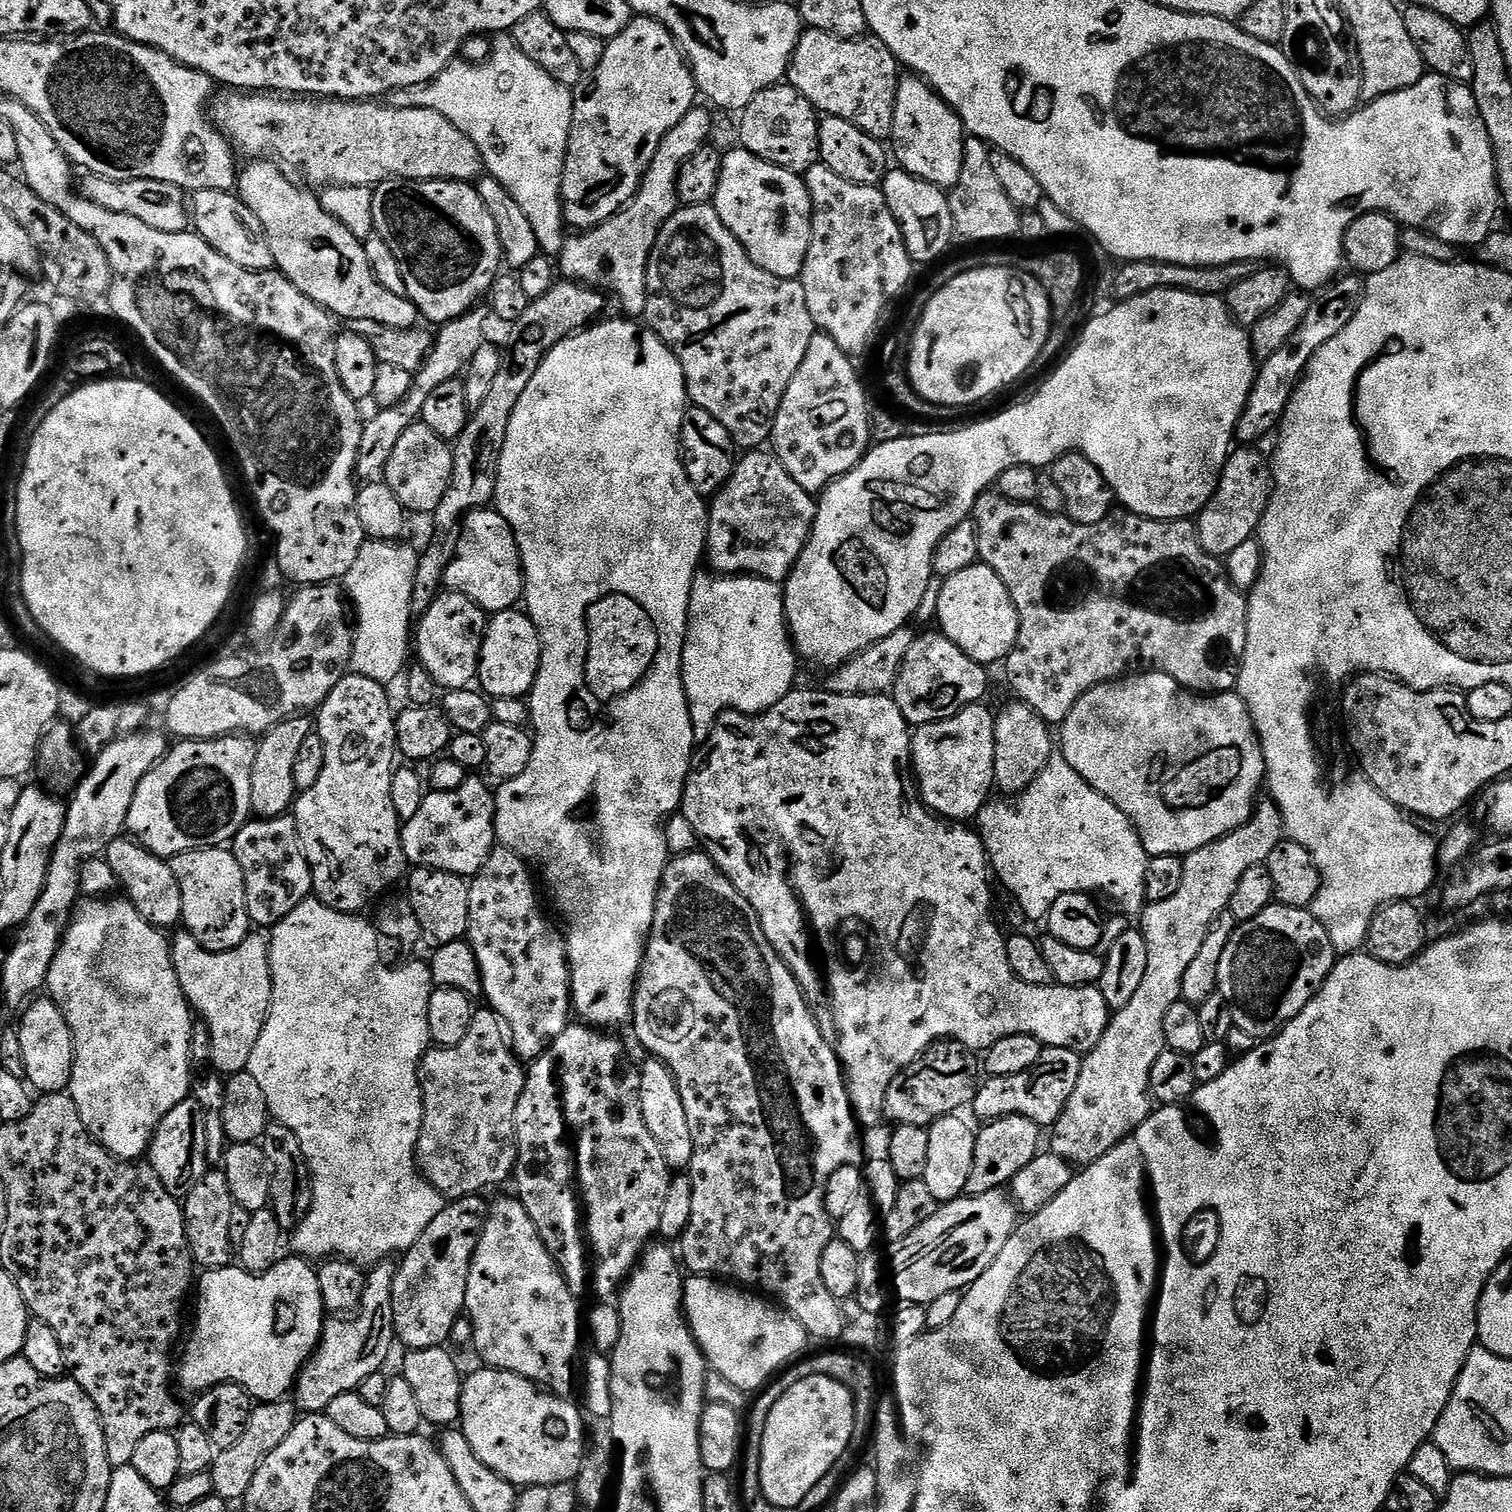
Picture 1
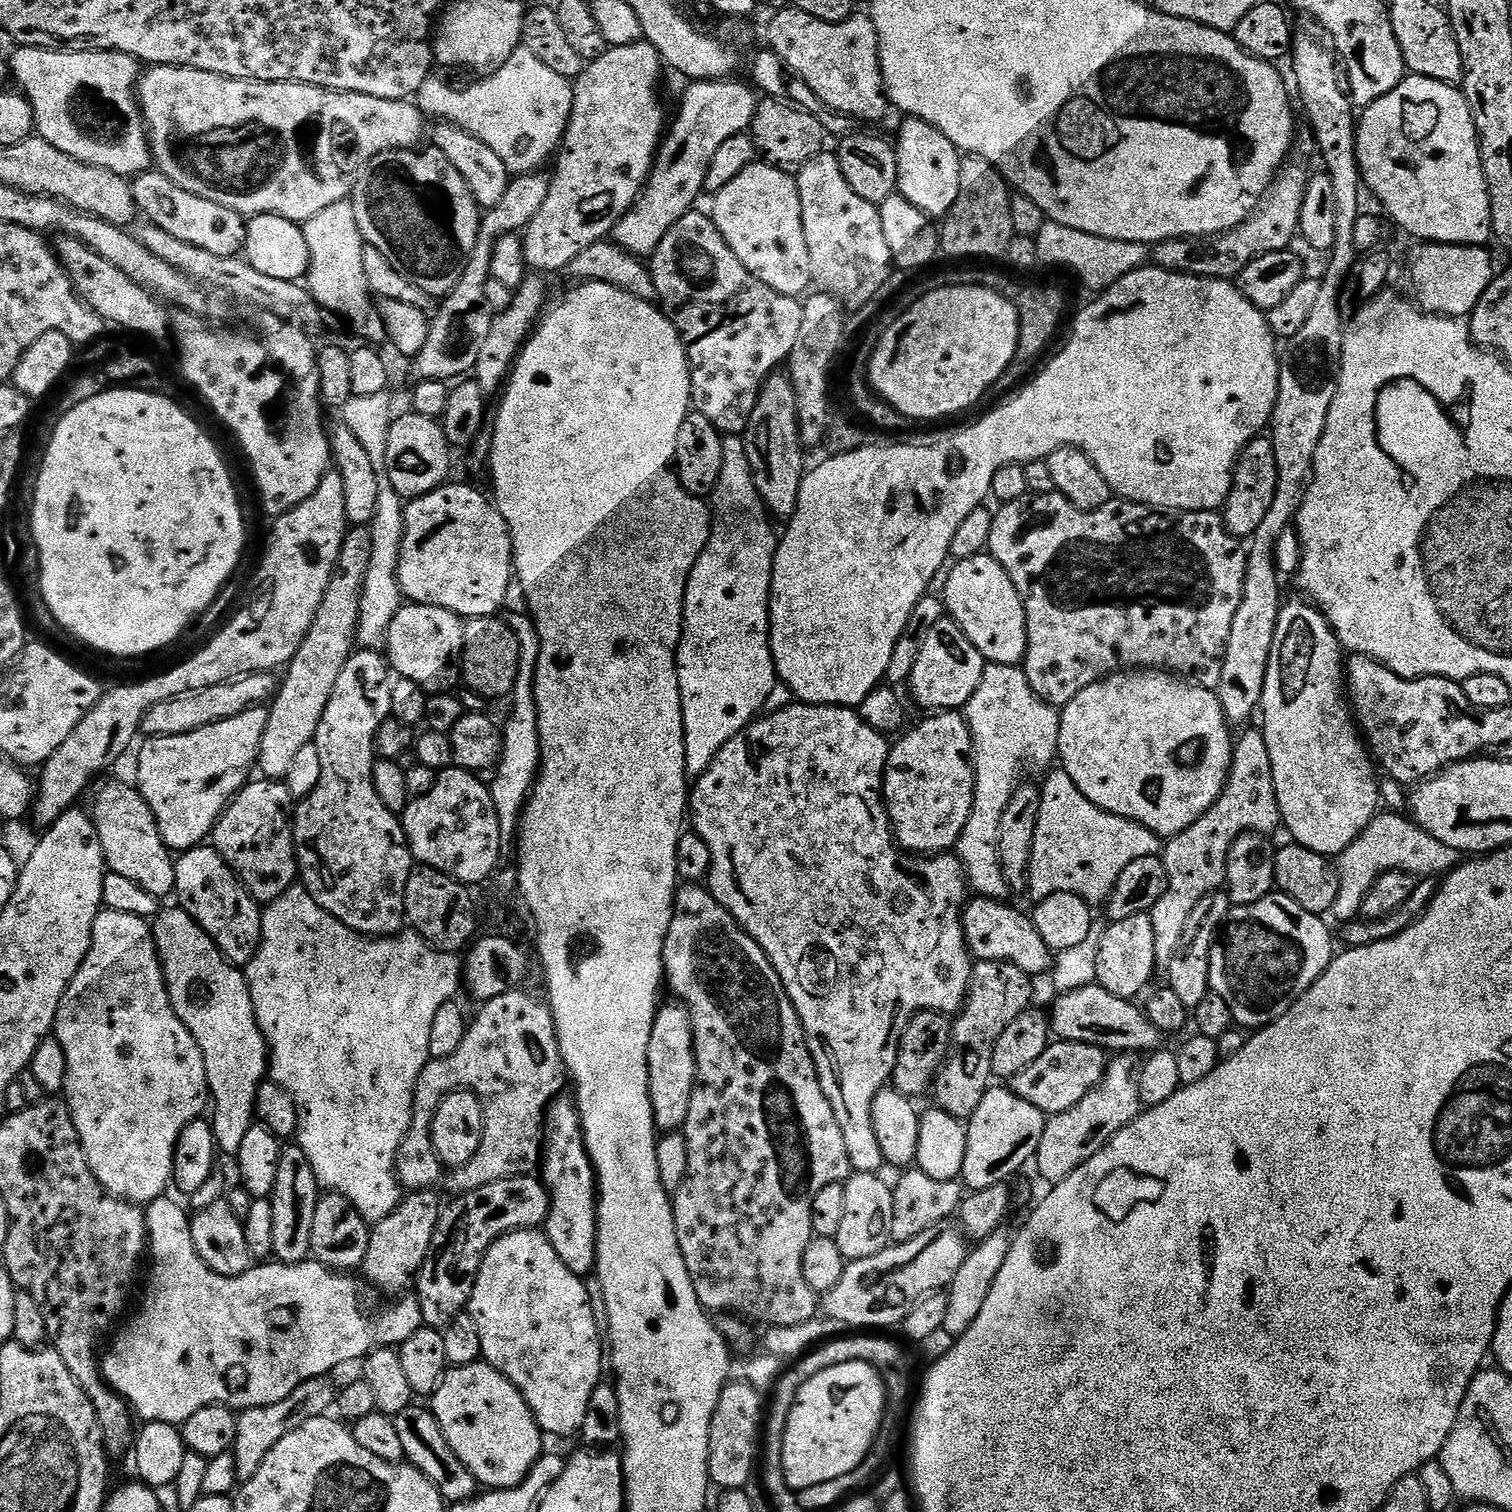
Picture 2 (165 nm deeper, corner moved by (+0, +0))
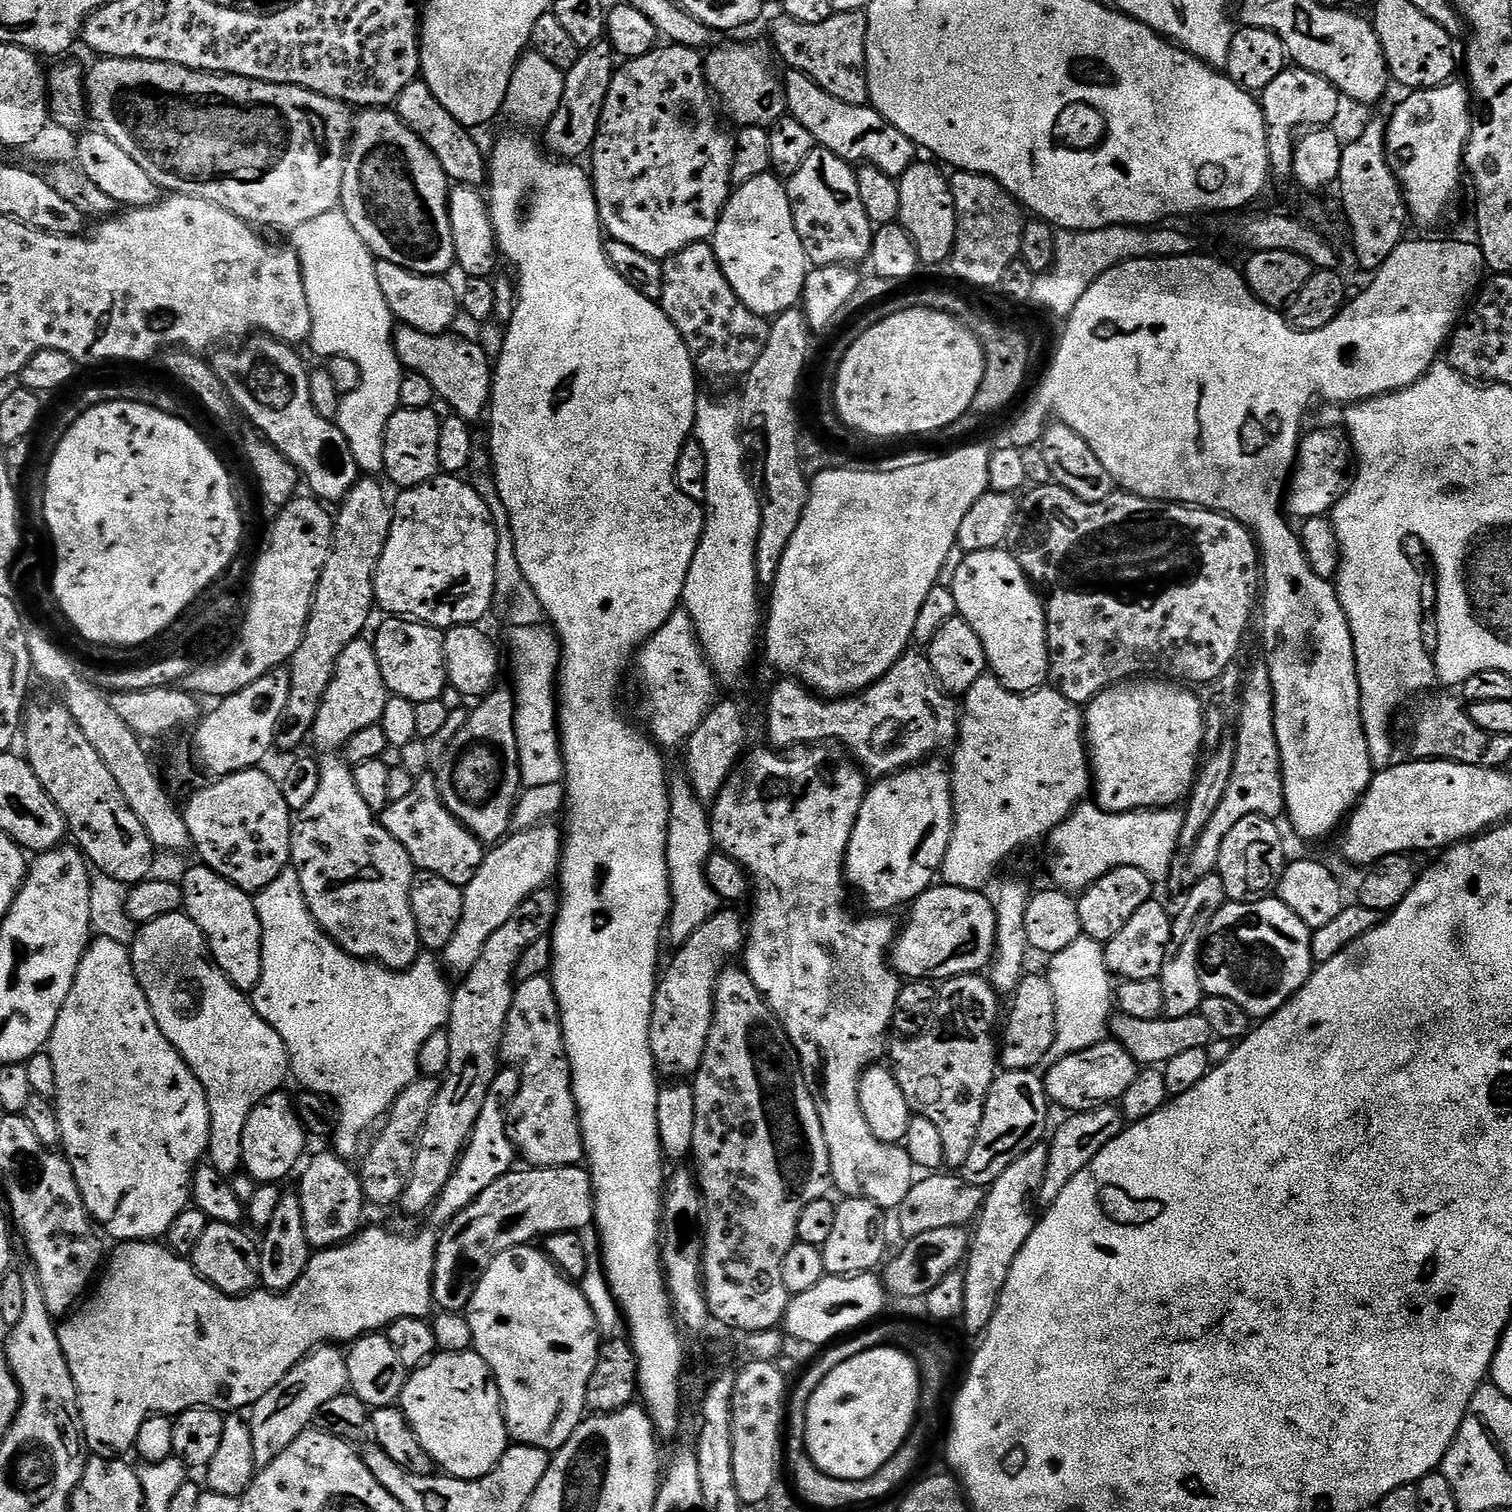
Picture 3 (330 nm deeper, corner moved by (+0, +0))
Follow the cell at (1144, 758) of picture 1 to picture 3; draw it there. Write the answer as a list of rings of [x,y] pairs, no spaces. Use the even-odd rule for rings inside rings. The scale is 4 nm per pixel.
[[[1129,678],[1097,694],[1086,708],[1086,743],[1095,803],[1106,812],[1138,812],[1142,808],[1171,807],[1183,801],[1196,783],[1202,764],[1204,710],[1199,695],[1191,687],[1164,678]]]

